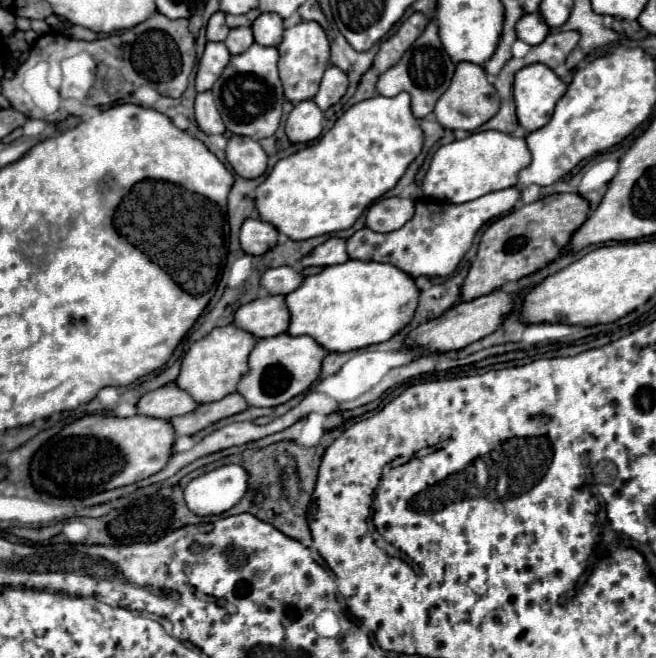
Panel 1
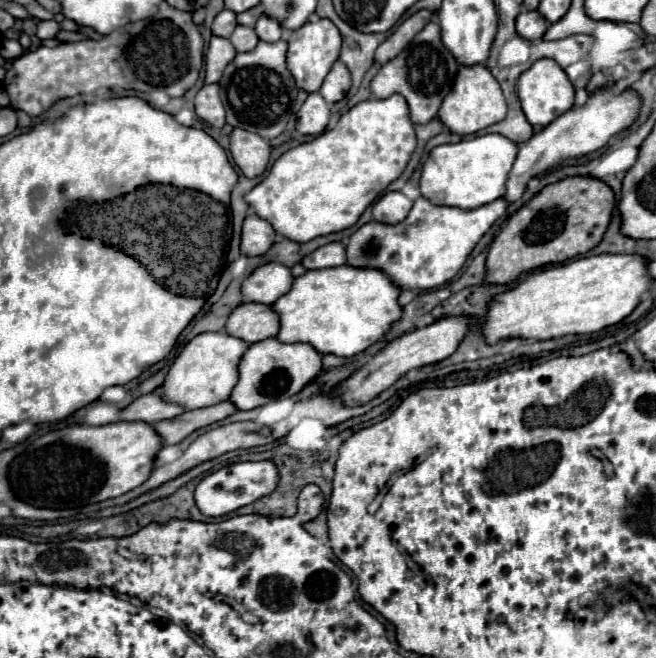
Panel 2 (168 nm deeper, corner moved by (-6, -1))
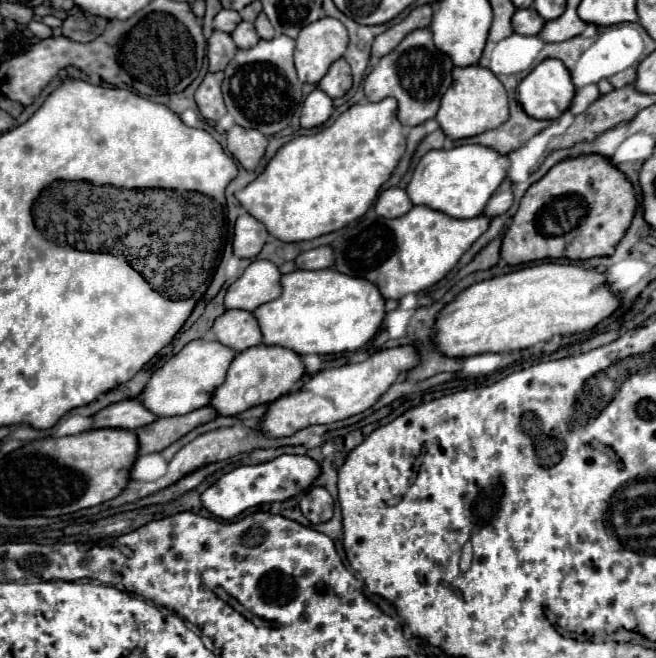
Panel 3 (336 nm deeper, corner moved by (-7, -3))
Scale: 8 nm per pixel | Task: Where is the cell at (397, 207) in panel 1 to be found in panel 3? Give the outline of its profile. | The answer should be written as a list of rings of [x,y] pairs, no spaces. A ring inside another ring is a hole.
[[[387,188],[379,194],[375,202],[375,212],[383,218],[397,218],[407,214],[413,208],[411,200],[407,198],[407,192],[401,188]]]

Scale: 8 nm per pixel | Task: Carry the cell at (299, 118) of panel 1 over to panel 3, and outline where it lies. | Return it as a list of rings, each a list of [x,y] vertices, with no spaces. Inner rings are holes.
[[[315,88],[303,102],[301,110],[301,128],[317,128],[329,120],[333,112],[333,100],[319,88]]]

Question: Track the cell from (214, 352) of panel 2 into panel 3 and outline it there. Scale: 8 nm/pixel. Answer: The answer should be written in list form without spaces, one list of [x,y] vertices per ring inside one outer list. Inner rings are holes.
[[[193,340],[179,354],[167,360],[159,370],[153,372],[145,390],[141,392],[141,402],[155,416],[181,416],[199,410],[211,402],[211,394],[223,384],[227,368],[235,352],[217,340]]]

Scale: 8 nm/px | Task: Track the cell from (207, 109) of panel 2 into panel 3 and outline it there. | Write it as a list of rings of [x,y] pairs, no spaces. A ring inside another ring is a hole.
[[[207,72],[203,82],[199,84],[195,92],[195,102],[199,106],[199,112],[205,120],[219,120],[227,114],[223,106],[223,96],[221,96],[221,82],[223,82],[223,72]]]

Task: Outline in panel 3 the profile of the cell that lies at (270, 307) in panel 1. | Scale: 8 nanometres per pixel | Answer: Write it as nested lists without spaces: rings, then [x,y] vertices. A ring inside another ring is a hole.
[[[225,310],[221,316],[215,318],[211,332],[215,334],[217,342],[235,352],[257,346],[263,340],[255,316],[247,310]]]

